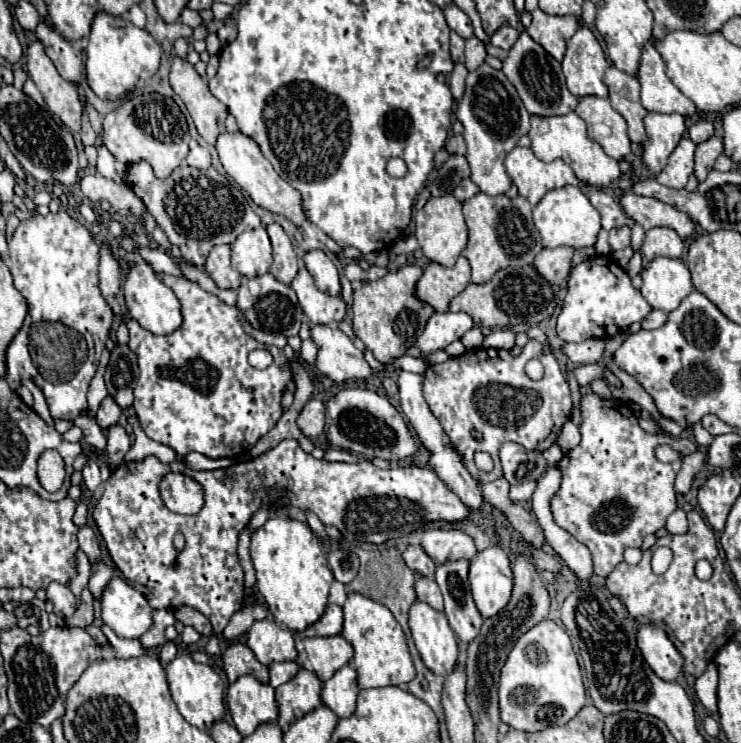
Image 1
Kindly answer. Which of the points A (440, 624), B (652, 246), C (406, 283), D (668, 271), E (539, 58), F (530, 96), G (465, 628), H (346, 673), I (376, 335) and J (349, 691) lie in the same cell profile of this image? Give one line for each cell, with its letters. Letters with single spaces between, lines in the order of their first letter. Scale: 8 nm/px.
A
B
C I
D
E F
G
H J

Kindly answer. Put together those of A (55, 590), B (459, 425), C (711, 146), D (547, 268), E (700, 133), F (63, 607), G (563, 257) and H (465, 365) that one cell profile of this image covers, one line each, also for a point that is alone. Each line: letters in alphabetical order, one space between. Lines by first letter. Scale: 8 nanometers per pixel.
A F
B H
C
D G
E

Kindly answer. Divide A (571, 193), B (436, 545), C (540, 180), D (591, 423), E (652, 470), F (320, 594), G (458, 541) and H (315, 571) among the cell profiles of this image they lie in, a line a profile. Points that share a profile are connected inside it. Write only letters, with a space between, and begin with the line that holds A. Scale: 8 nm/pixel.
A
B G
C
D E
F H

